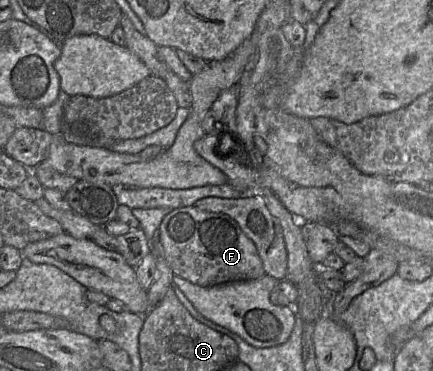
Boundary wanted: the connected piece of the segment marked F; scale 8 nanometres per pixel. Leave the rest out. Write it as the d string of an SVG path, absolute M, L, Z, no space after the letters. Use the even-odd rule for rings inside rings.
M194 206L175 209L163 218L159 237L174 275L195 285L211 287L266 275L254 243L227 215L205 212Z

